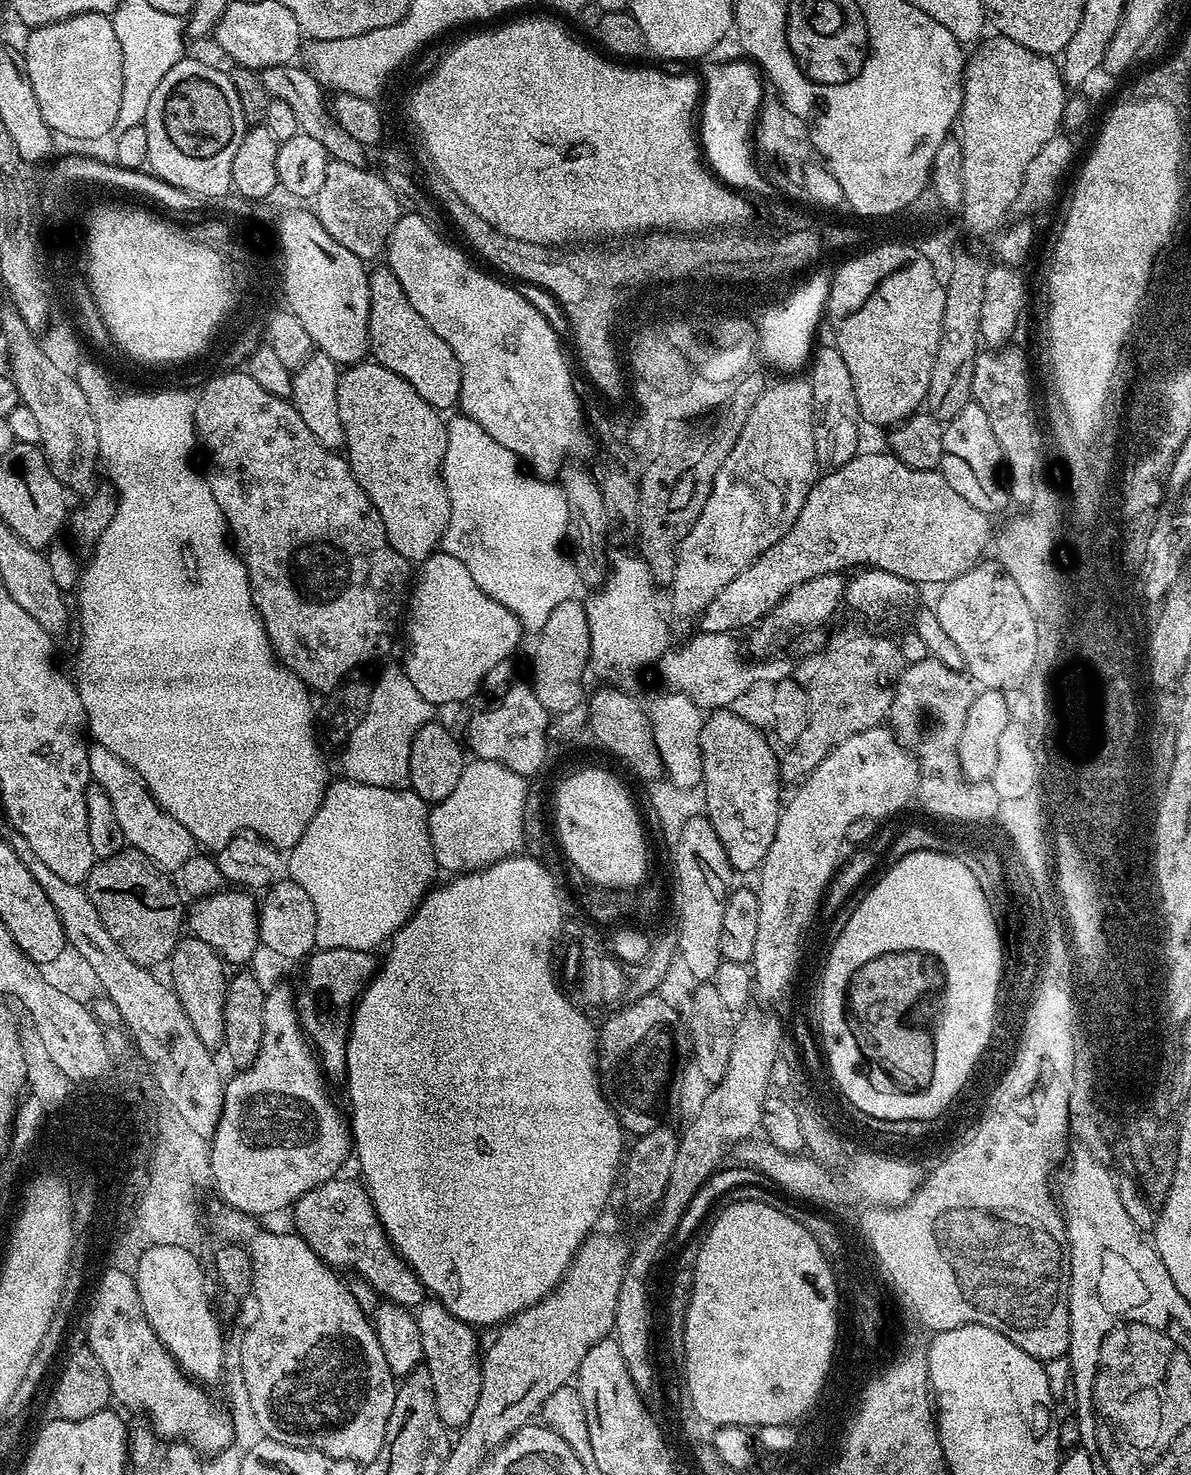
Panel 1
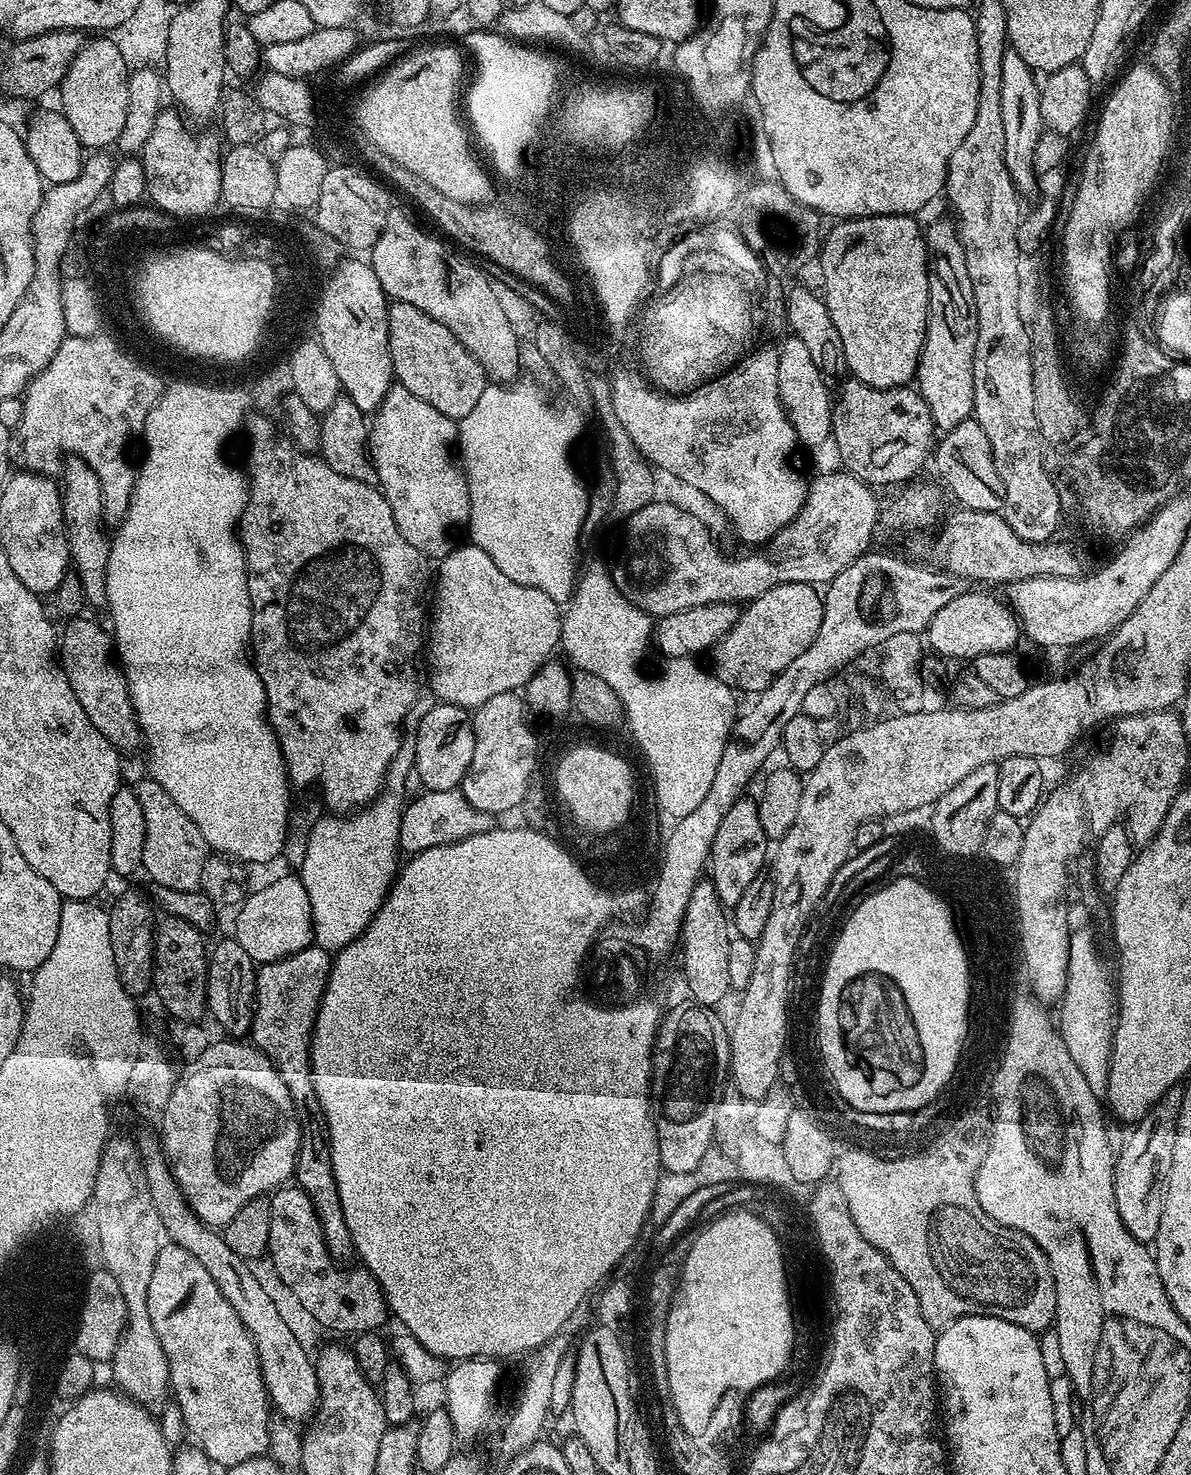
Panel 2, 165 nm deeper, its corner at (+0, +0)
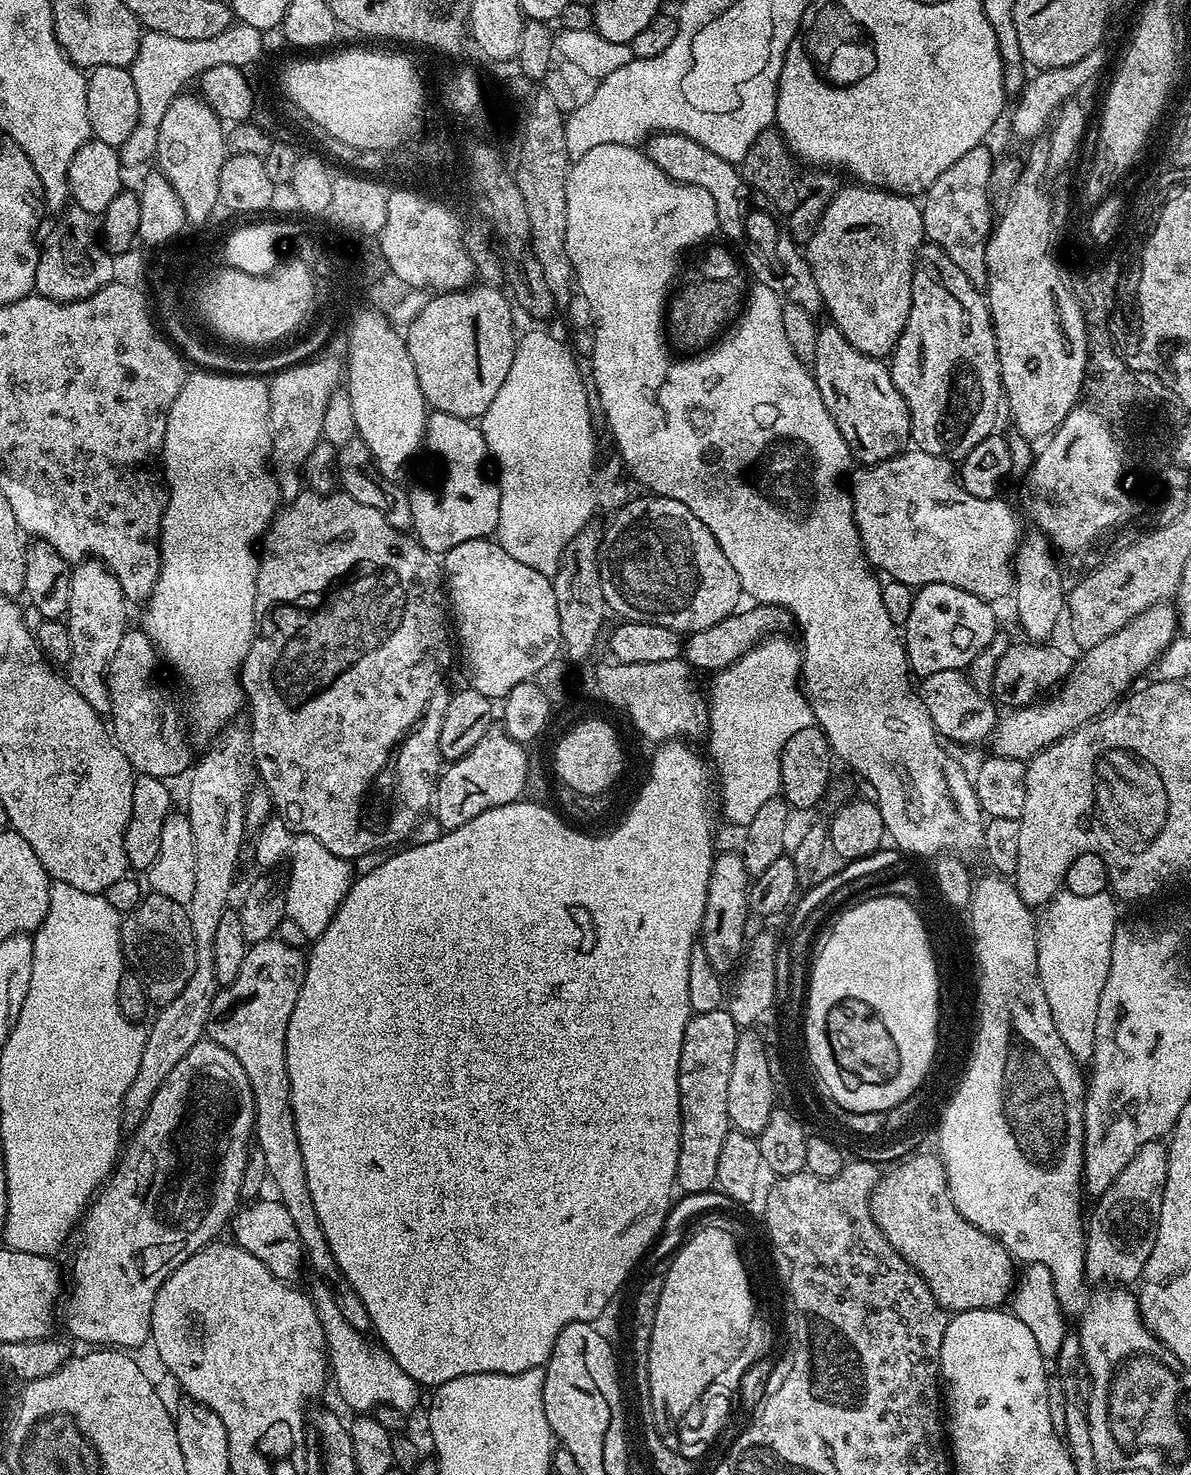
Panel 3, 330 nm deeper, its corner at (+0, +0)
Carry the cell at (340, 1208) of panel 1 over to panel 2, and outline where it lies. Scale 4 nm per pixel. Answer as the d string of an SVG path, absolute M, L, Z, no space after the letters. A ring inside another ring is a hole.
M281 1186L271 1193L270 1199L270 1236L266 1255L273 1260L279 1277L286 1282L291 1293L306 1306L309 1317L332 1332L359 1334L383 1329L383 1324L390 1320L390 1313L380 1283L369 1274L367 1268L363 1266L347 1268L332 1259L328 1247L324 1245L320 1215L304 1191L298 1186Z

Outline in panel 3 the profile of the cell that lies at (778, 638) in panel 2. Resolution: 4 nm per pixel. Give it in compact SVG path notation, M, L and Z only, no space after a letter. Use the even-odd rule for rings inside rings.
M756 604L748 607L752 608L746 609L745 612L737 610L722 622L718 622L706 630L691 633L682 644L684 663L697 673L718 673L750 651L752 647L760 644L765 637L783 633L784 627L790 624L790 617L785 608L776 608L772 604Z

